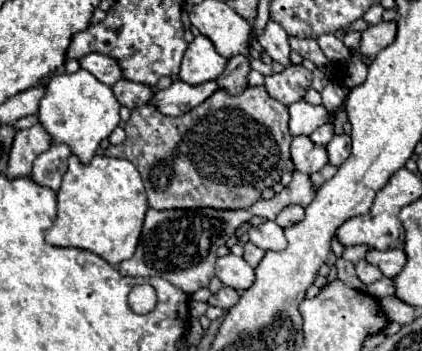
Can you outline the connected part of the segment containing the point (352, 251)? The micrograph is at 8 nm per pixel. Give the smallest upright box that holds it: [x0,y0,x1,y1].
[343,246,373,264]

